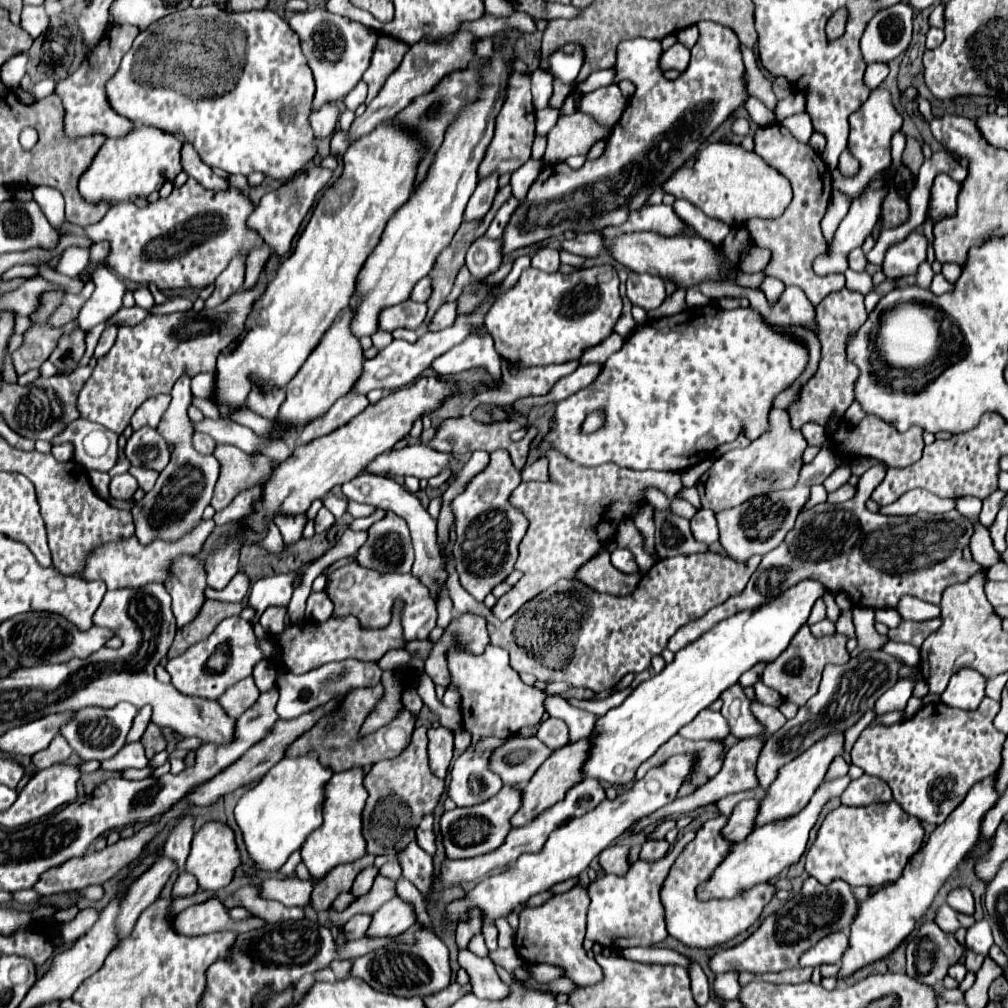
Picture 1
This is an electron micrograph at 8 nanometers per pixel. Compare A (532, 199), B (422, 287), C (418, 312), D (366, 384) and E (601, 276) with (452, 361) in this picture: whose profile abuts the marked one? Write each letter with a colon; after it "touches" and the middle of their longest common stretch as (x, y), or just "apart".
A: apart
B: apart
C: apart
D: touches (448, 350)
E: touches (493, 343)

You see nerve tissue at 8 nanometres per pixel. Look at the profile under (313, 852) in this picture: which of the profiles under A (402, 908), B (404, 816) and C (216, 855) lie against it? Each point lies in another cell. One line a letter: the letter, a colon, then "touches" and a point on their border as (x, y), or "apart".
A: apart
B: touches (362, 812)
C: apart

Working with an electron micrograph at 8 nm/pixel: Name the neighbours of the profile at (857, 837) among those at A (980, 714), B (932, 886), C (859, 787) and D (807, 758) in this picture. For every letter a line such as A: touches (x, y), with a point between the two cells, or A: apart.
A: touches (906, 811)
B: touches (904, 867)
C: touches (867, 804)
D: apart

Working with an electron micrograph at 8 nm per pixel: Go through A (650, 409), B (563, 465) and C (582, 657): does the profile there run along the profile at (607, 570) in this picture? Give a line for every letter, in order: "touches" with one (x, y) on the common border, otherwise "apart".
A: apart
B: touches (586, 561)
C: touches (607, 592)

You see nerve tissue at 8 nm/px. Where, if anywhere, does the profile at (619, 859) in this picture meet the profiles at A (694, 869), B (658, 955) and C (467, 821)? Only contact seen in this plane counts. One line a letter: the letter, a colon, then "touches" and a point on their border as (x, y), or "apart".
A: apart
B: apart
C: apart

